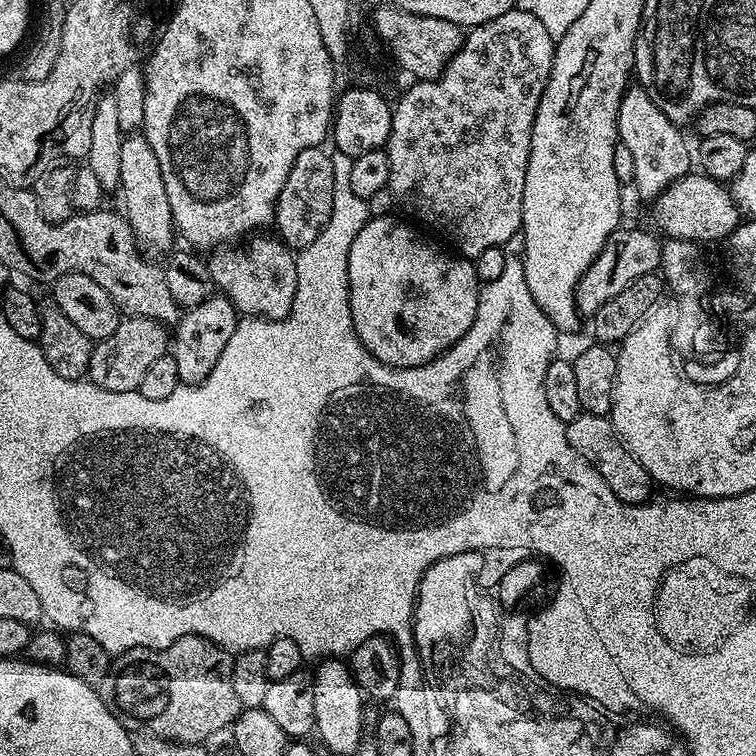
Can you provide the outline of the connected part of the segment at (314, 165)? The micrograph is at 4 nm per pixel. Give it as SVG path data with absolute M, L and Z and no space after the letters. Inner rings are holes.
M323 147L302 150L291 167L276 203L274 226L279 239L293 250L308 248L321 234L333 213L334 168L331 155Z

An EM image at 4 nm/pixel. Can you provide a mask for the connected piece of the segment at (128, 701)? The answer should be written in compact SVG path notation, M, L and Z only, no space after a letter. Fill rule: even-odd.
M184 636L164 649L131 648L119 653L111 661L108 674L99 685L100 697L118 718L122 727L135 734L141 730L152 732L163 740L179 744L203 745L215 732L227 729L241 712L238 694L232 677L233 653L220 648L214 641L202 636Z

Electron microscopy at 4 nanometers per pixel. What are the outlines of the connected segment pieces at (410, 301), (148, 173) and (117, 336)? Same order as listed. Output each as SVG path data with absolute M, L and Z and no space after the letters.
M392 214L371 217L368 224L362 226L362 230L358 230L358 238L354 238L354 246L350 246L348 297L350 298L350 310L352 311L354 330L362 342L362 346L366 346L366 350L370 354L374 354L374 358L378 358L383 364L389 364L395 368L417 368L441 356L446 349L454 346L463 338L466 330L470 330L470 326L474 322L476 311L478 310L478 298L480 297L482 282L476 276L476 265L471 259L467 259L460 254L447 256L442 249L435 248L432 244L427 244L410 225L403 224L402 221L395 220L394 217L395 215Z
M142 134L125 135L122 142L122 178L119 191L124 192L122 212L136 236L137 244L148 254L164 251L167 253L173 247L172 236L174 240L170 198L166 198L166 182L162 182L162 166L158 166L158 157L150 148L150 142Z
M130 316L121 319L114 334L110 334L93 347L87 379L97 384L102 390L137 391L143 376L146 375L146 369L169 351L168 332L169 329L165 325L150 318Z

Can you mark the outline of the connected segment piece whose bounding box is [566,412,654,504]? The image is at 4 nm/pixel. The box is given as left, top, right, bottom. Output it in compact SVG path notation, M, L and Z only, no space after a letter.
M581 412L578 418L574 418L566 426L570 446L582 458L586 458L602 474L604 481L618 494L618 498L627 504L643 504L653 495L654 482L650 474L628 452L628 447L620 441L616 435L616 427L608 416L595 416L589 412Z

